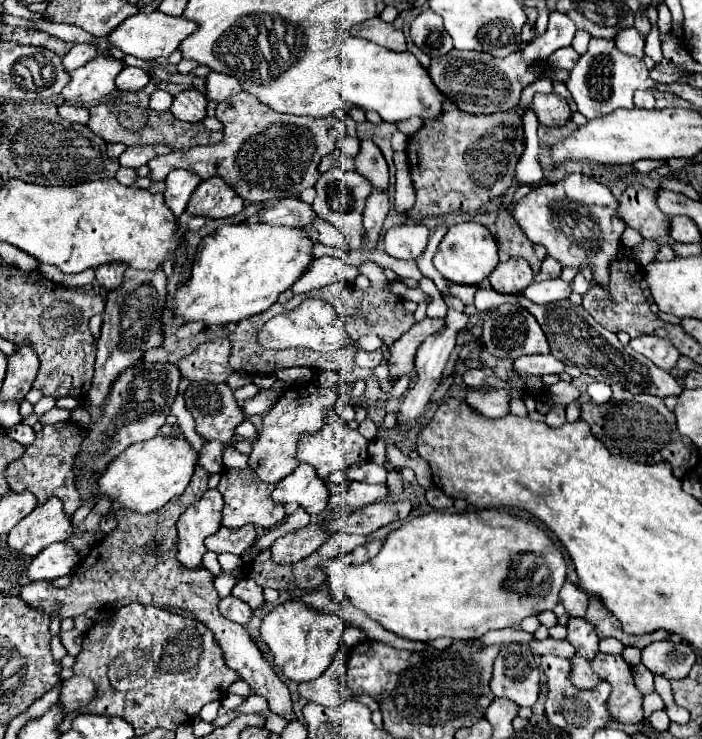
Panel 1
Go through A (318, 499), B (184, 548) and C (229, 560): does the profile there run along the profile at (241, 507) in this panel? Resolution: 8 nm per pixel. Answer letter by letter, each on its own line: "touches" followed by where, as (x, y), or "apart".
A: touches (274, 499)
B: touches (222, 505)
C: apart

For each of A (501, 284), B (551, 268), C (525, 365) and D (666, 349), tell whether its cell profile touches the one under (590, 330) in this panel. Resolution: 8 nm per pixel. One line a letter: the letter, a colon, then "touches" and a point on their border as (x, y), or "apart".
A: touches (505, 293)
B: apart
C: touches (557, 358)
D: touches (648, 359)

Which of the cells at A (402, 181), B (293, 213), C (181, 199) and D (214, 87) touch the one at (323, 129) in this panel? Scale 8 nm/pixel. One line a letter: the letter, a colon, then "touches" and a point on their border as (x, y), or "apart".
A: apart
B: touches (281, 199)
C: touches (187, 171)
D: touches (229, 96)

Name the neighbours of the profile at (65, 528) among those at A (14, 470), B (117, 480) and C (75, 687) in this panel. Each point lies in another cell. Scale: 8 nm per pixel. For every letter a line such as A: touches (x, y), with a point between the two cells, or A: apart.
A: touches (61, 503)
B: apart
C: apart

